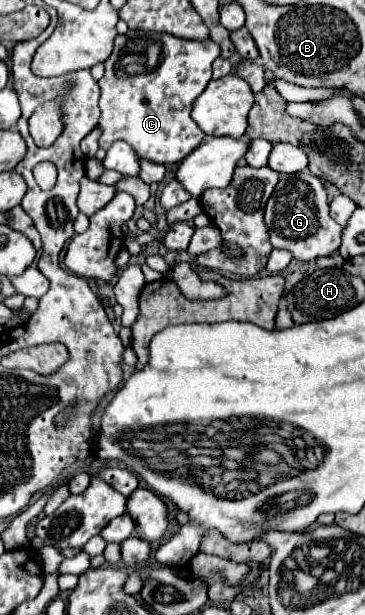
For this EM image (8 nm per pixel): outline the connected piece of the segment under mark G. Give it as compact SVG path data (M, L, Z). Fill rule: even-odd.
M309 169L295 175L281 175L265 207L265 223L273 249L285 249L297 261L327 257L341 245L341 225L329 215L327 191Z

